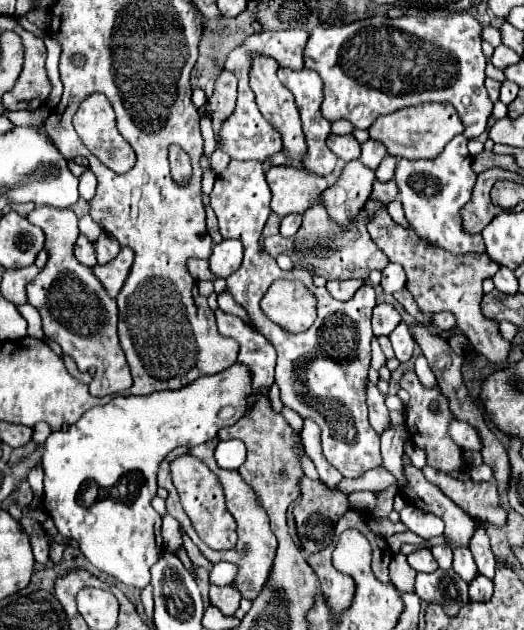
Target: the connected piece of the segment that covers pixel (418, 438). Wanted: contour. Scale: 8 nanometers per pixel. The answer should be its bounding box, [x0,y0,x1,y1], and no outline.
[401,372,463,472]

